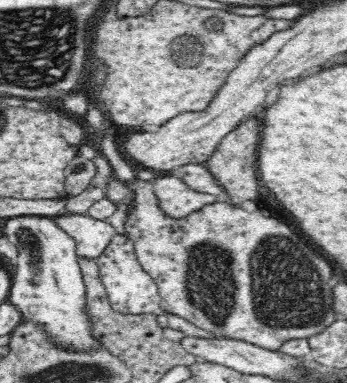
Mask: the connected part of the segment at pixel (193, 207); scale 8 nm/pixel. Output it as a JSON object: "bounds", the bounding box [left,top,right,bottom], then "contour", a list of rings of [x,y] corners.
{"bounds":[154,174,219,219],"contour":[[[170,174],[154,180],[154,192],[159,209],[173,219],[189,217],[205,205],[215,203],[219,198],[207,193],[189,189],[176,175]]]}

